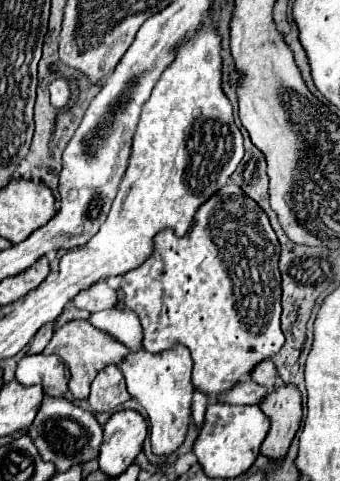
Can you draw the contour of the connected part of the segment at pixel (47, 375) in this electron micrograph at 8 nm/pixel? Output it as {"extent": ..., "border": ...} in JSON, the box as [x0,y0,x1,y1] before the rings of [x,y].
{"extent":[17,355,69,395],"border":[[[25,355],[17,365],[21,385],[43,385],[47,395],[63,395],[69,383],[69,369],[57,355]]]}

